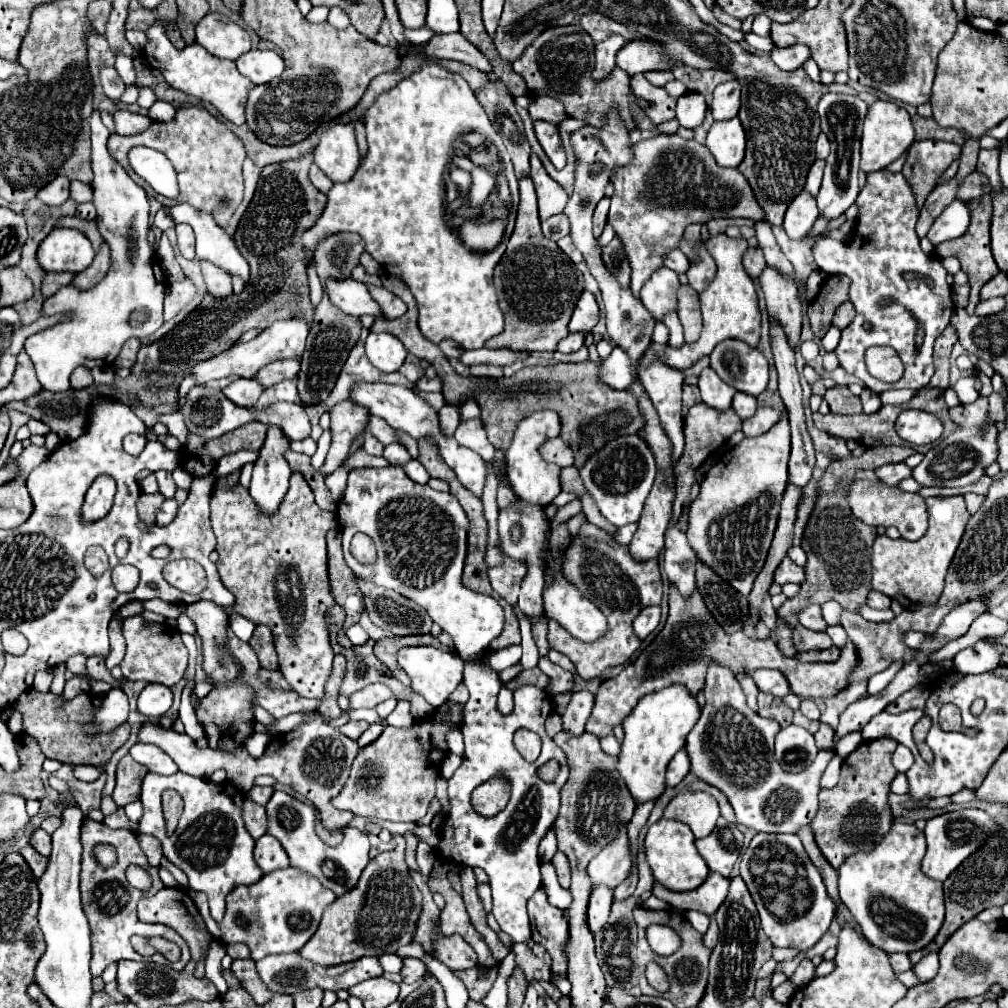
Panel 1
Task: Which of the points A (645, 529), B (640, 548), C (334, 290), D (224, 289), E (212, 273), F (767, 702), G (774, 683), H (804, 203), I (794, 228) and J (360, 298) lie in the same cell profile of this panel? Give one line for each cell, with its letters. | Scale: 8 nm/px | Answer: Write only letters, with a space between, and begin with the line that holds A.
A B
C J
D E
F
G
H I

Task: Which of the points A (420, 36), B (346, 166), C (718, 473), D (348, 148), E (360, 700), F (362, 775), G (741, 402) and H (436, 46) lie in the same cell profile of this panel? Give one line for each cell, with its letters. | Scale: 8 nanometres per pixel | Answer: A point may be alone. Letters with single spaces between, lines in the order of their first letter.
A
B D
C
E
F
G
H

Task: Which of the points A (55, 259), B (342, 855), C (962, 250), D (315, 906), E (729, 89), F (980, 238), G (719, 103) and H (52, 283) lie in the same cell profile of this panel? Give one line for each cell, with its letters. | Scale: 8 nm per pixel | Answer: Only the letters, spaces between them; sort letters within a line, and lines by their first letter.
A
B
C F
D
E G
H

